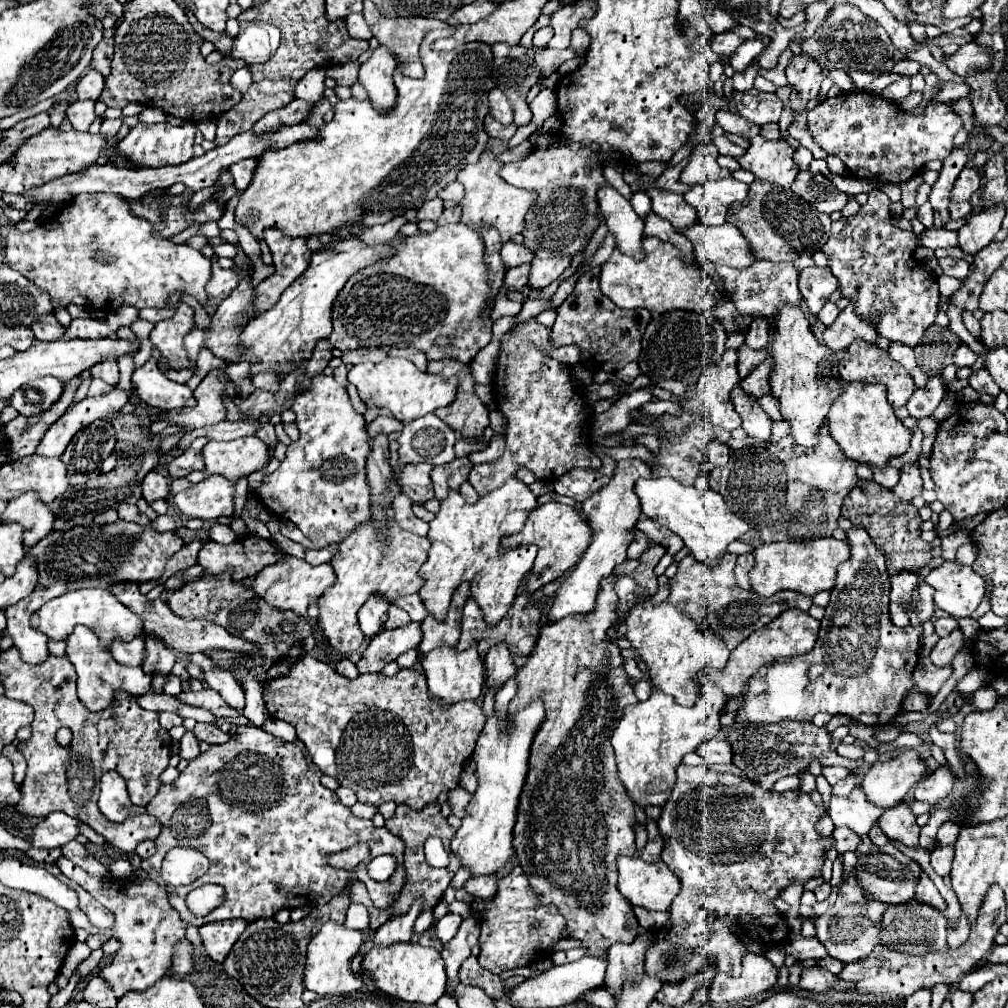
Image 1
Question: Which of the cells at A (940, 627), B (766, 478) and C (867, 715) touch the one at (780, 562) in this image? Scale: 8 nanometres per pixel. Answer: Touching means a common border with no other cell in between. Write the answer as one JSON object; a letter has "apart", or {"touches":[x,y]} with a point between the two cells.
{"A":"apart","B":{"touches":[792,540]},"C":{"touches":[840,564]}}

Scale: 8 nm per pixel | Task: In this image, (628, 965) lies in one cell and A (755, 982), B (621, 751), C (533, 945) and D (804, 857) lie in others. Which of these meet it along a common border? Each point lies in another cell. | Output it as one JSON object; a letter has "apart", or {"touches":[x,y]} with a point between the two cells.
{"A":"apart","B":"apart","C":"apart","D":{"touches":[646,951]}}

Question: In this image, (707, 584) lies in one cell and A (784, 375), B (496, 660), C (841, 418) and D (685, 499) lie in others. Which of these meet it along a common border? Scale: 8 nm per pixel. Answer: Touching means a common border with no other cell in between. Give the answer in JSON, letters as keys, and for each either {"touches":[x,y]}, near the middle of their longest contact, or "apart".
{"A":"apart","B":"apart","C":"apart","D":{"touches":[697,559]}}

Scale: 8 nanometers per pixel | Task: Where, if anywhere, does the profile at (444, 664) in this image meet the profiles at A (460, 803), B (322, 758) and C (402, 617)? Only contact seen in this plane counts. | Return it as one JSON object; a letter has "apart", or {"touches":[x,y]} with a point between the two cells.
{"A":"apart","B":{"touches":[438,696]},"C":"apart"}

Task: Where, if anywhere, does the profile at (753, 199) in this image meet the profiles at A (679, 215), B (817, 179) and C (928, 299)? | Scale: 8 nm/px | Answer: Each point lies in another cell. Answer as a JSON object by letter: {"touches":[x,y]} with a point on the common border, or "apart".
{"A":"apart","B":{"touches":[808,201]},"C":{"touches":[828,234]}}

